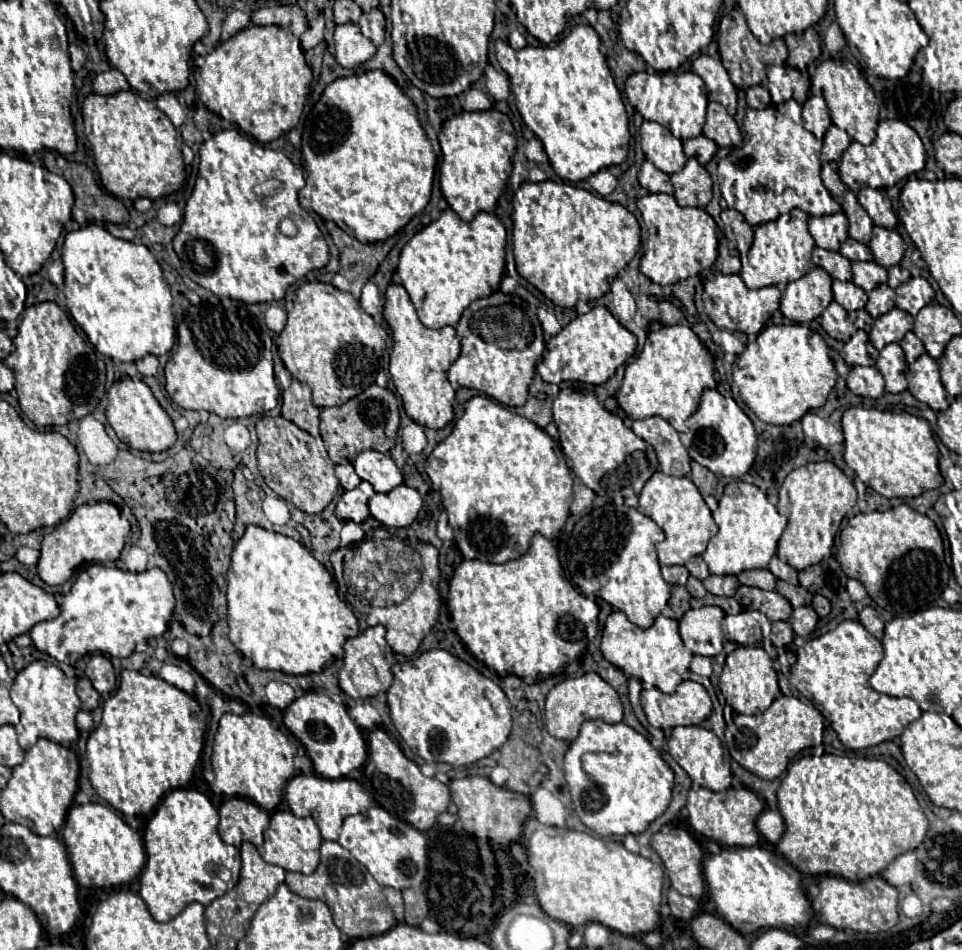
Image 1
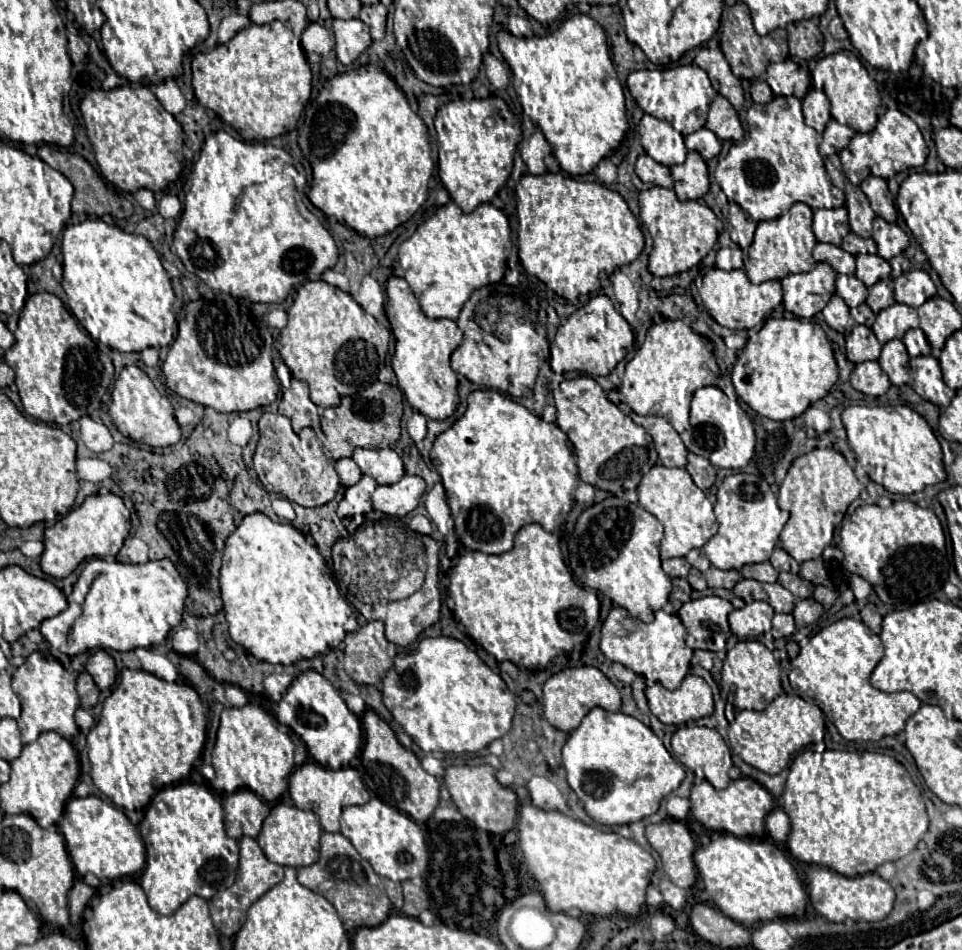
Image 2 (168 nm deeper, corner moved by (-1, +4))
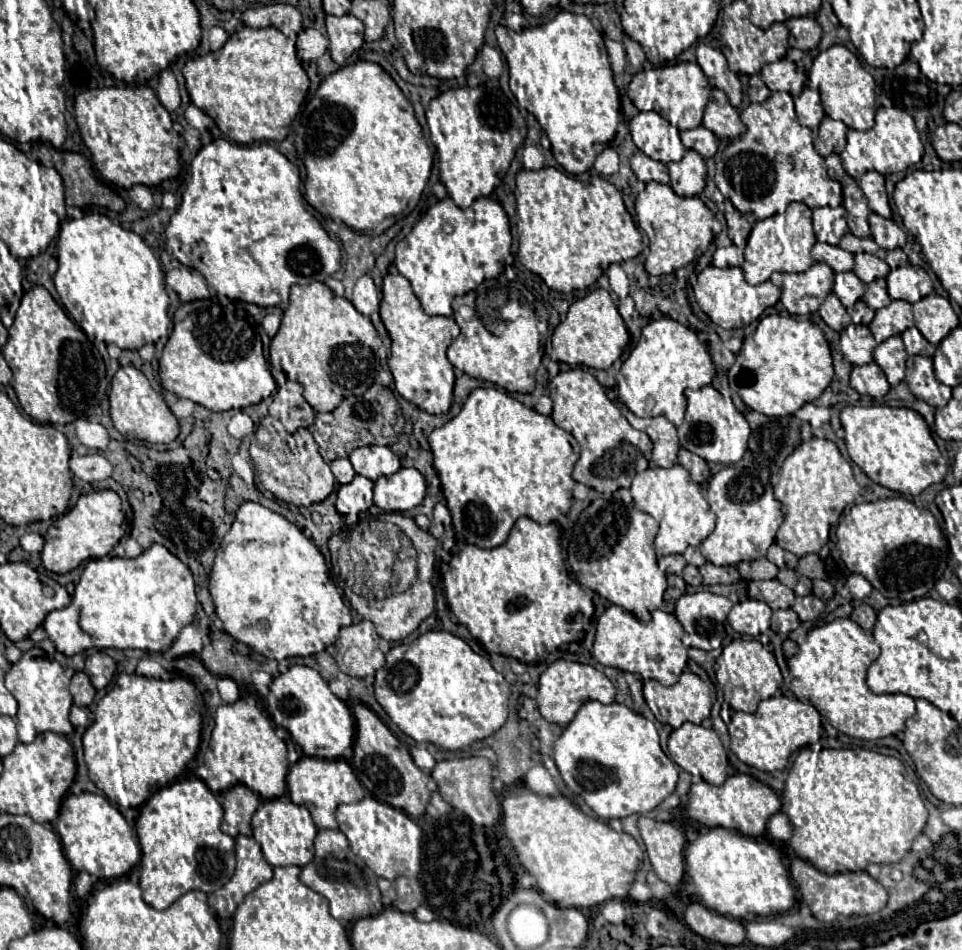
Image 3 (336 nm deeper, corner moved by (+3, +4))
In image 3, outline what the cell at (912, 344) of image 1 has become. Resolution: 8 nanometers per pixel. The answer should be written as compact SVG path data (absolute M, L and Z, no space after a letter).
M911 327L907 329L903 335L903 343L905 343L905 349L909 355L923 355L923 357L933 357L935 353L935 347L925 341L925 337L919 333L917 327Z

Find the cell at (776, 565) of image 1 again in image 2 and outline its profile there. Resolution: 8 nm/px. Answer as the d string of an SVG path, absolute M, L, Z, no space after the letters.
M777 547L771 555L771 565L777 569L777 571L791 571L791 557L787 551L783 551L781 547Z

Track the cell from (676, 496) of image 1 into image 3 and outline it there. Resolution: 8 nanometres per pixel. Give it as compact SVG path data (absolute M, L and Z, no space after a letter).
M673 465L669 469L647 467L633 477L629 491L633 495L633 505L659 521L659 533L655 537L657 555L683 553L689 545L697 547L715 529L715 513L699 493L689 471L681 465Z

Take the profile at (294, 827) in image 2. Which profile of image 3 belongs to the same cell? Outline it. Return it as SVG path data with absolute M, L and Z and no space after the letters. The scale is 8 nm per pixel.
M271 799L263 801L261 809L253 815L253 839L261 845L265 861L273 867L277 865L297 865L303 867L313 859L313 841L317 827L305 805L293 805L291 801Z

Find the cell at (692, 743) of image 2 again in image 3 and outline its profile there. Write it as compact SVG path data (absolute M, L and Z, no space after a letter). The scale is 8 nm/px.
M683 723L679 729L675 729L668 740L668 753L672 761L675 761L681 769L689 771L689 773L697 773L703 781L711 783L711 785L723 785L723 781L727 779L727 753L723 749L721 739L717 737L717 733L711 727L703 727L703 725L695 725L695 723Z

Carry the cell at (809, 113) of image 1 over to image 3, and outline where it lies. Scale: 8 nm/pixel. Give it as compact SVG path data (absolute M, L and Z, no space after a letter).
M805 87L801 91L801 95L795 99L795 111L797 111L799 123L809 127L813 133L817 133L819 123L825 117L825 113L823 113L823 107L821 107L819 93L815 89Z

